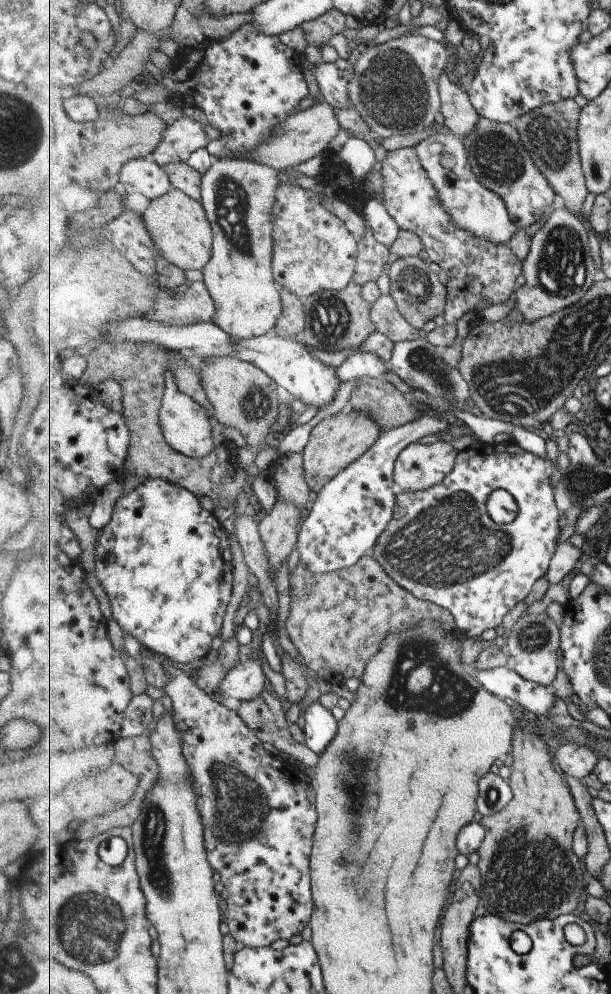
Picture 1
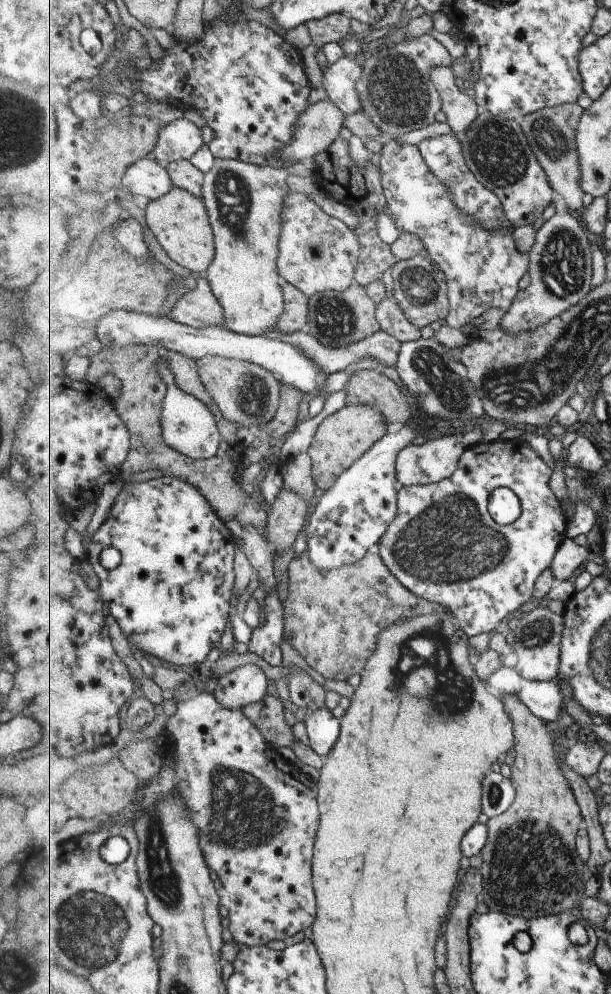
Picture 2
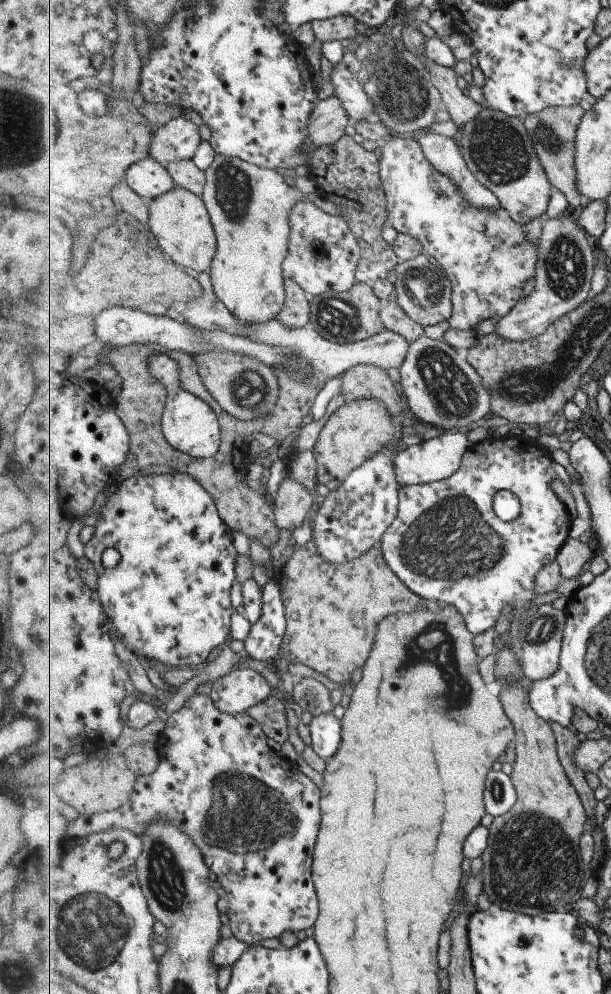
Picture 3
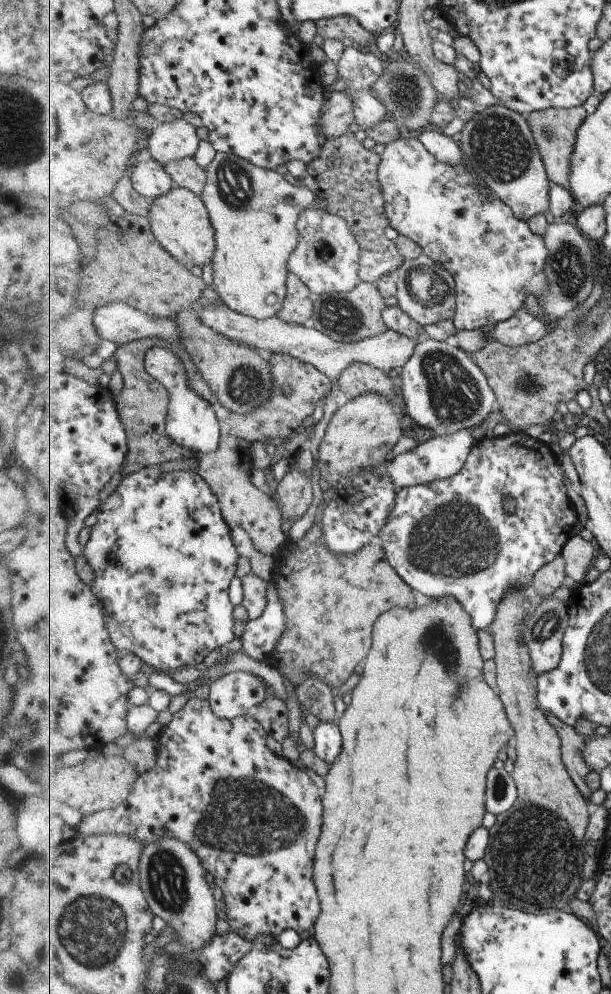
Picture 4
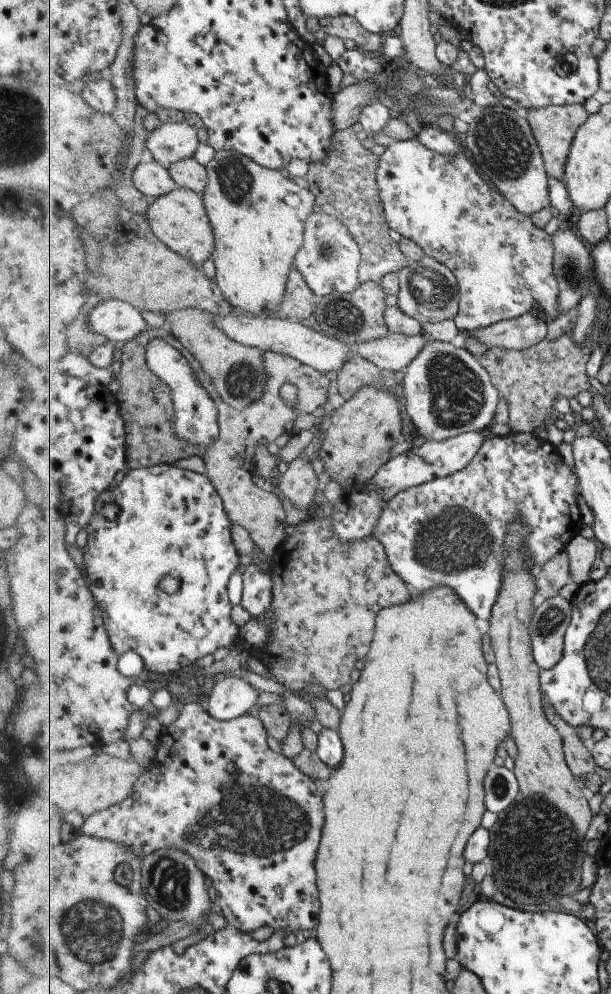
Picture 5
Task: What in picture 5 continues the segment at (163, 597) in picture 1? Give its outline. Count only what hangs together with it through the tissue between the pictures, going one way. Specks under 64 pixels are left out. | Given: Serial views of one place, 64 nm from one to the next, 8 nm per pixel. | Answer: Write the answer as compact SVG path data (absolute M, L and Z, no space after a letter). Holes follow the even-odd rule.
M157 465L154 467L143 467L139 469L129 470L121 482L116 482L112 485L111 490L105 490L98 498L98 505L95 510L94 517L91 518L90 525L85 529L88 533L88 547L82 550L84 555L85 576L89 581L91 592L98 601L98 605L103 611L103 616L106 621L107 630L110 633L111 646L114 646L114 651L121 656L126 652L133 651L143 658L145 668L149 672L156 674L172 675L173 672L178 673L179 670L192 669L192 665L213 654L215 650L219 650L221 646L233 646L240 641L240 627L233 622L231 618L231 610L233 604L229 598L228 586L237 568L240 568L238 547L235 546L234 535L232 534L232 522L230 516L226 513L226 507L222 500L222 495L219 494L218 488L211 482L211 478L204 473L196 473L188 469L177 468L174 465ZM115 502L119 506L119 516L115 520L109 520L103 514L103 508L107 504ZM167 576L179 576L181 578L181 588L175 594L167 594L161 588L161 580Z

